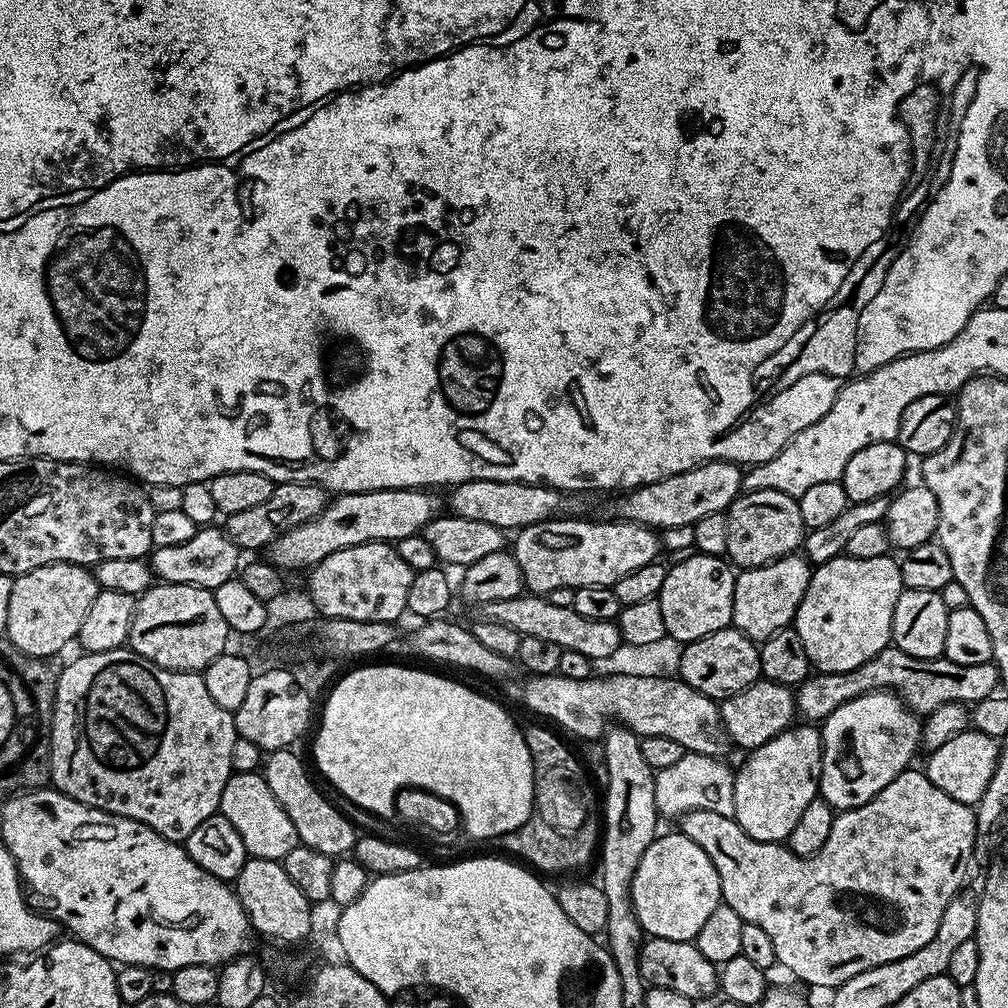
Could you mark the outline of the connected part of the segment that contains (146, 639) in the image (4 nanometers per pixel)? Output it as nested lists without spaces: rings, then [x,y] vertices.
[[[156,582],[151,588],[141,592],[137,599],[127,643],[133,652],[163,668],[175,672],[200,672],[229,647],[228,636],[230,637],[230,629],[226,618],[222,618],[221,612],[218,611],[218,602],[214,602],[209,589],[189,584]]]

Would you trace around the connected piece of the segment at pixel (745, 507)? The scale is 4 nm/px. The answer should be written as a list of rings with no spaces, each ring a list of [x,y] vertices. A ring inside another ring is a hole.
[[[778,490],[744,492],[736,497],[735,502],[729,506],[726,515],[728,518],[726,522],[726,556],[737,569],[766,566],[770,562],[781,560],[783,556],[793,555],[804,543],[806,529],[802,522],[800,501],[795,496],[787,496]]]

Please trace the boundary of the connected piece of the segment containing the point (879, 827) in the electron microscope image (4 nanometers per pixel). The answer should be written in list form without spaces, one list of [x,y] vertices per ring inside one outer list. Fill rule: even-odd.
[[[906,770],[902,774],[898,774],[898,778],[894,778],[894,782],[890,782],[890,786],[878,790],[878,794],[874,794],[874,798],[870,798],[870,802],[857,808],[841,811],[830,830],[830,838],[826,838],[826,846],[822,846],[822,850],[818,850],[818,854],[810,857],[794,854],[780,842],[771,844],[750,838],[750,834],[746,834],[746,830],[742,830],[742,826],[735,818],[726,814],[714,814],[714,810],[694,810],[686,816],[679,817],[678,828],[686,838],[690,838],[690,842],[698,842],[698,846],[702,846],[702,850],[706,850],[710,862],[714,862],[714,870],[718,870],[718,882],[723,903],[728,904],[730,910],[739,914],[744,923],[759,926],[770,937],[777,965],[781,969],[784,967],[786,971],[793,972],[804,984],[835,990],[850,978],[854,978],[854,974],[862,974],[862,970],[870,970],[874,966],[882,966],[886,962],[898,962],[898,958],[906,958],[906,954],[914,954],[914,950],[922,950],[922,946],[926,946],[926,942],[930,942],[930,938],[934,938],[934,934],[942,922],[942,914],[946,914],[946,906],[950,906],[953,898],[965,887],[964,879],[968,876],[968,863],[972,860],[972,852],[977,851],[976,809],[971,804],[958,802],[958,798],[950,798],[950,794],[946,794],[946,790],[938,790],[938,786],[934,786],[934,782],[930,782],[927,771],[912,771]]]

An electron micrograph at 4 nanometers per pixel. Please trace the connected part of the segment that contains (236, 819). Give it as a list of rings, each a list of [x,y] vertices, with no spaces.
[[[259,771],[232,773],[226,782],[226,790],[222,790],[219,815],[224,816],[234,830],[238,830],[238,838],[242,838],[242,846],[246,846],[249,857],[283,861],[284,856],[290,854],[298,843],[290,814],[282,810],[282,802],[274,798],[274,793]]]

